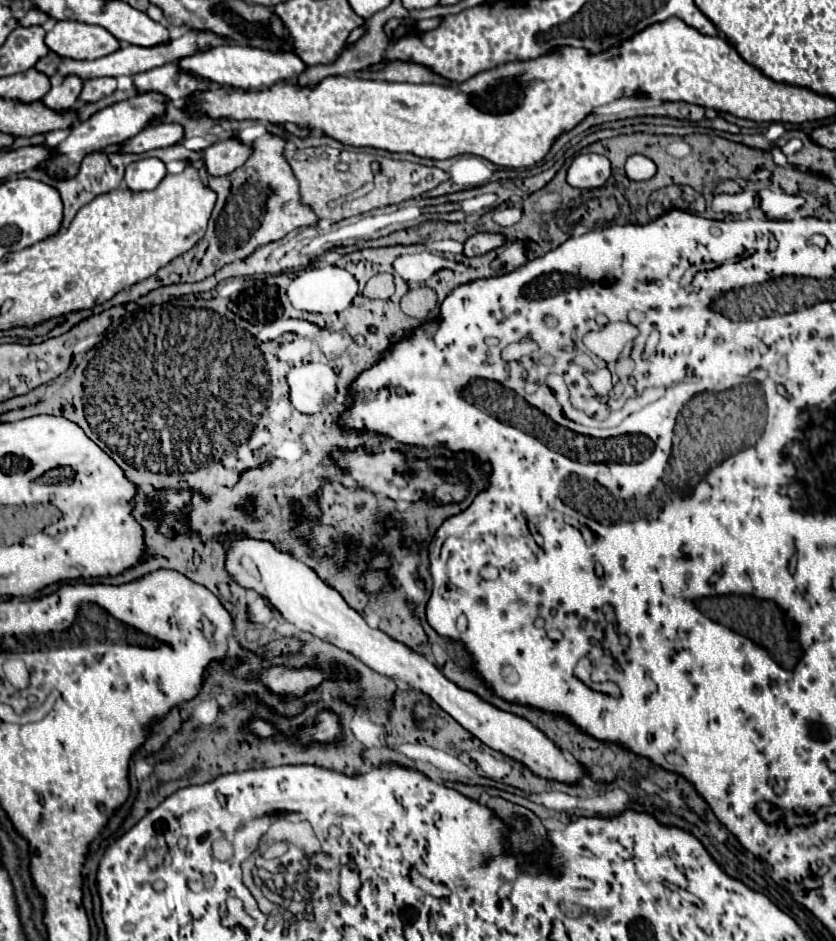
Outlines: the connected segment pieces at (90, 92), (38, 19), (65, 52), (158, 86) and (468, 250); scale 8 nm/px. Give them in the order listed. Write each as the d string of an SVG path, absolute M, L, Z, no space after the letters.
M95 77L95 79L87 79L81 95L79 95L79 101L83 103L91 103L91 101L97 101L105 95L111 95L113 91L117 89L117 81L115 77Z
M29 7L27 13L19 19L19 25L21 27L31 27L31 25L45 25L47 21L51 21L51 17L47 13L43 13L37 7Z
M57 21L47 31L45 45L59 57L77 61L99 59L119 49L119 41L107 29L79 21Z
M167 63L163 67L157 67L157 69L151 69L149 73L139 73L133 77L135 85L139 91L159 91L163 95L167 95L171 101L177 101L177 99L189 99L191 95L199 93L199 91L207 91L207 89L215 89L217 85L207 81L207 79L201 79L193 73L187 73L187 71L181 71L179 65L175 63Z
M477 233L473 237L469 237L463 243L463 255L465 257L475 257L475 255L483 255L491 249L495 249L499 245L499 239L491 233Z

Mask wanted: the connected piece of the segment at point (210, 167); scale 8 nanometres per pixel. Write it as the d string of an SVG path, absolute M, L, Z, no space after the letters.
M235 137L209 145L203 153L209 175L229 175L253 155L253 145L245 145Z

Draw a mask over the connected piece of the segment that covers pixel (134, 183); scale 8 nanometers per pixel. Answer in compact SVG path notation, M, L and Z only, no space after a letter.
M145 157L133 161L125 171L125 183L133 191L149 191L155 189L165 177L165 163L157 157Z

